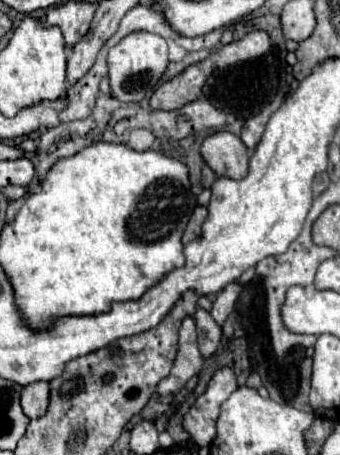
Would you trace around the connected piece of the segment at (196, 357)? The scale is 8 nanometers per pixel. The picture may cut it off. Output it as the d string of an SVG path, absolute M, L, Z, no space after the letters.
M185 316L181 330L179 330L179 350L171 368L171 374L163 378L157 386L161 396L179 392L191 376L195 376L203 366L203 356L197 348L197 334L195 334L195 320L193 316Z

